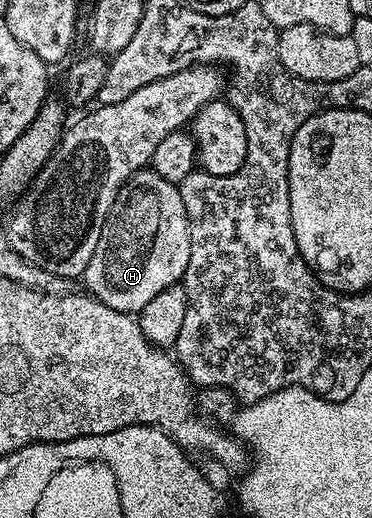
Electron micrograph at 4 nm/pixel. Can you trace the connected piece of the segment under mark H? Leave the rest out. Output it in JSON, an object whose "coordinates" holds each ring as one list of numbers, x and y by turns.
{"coordinates":[[146,167,132,173,115,195,83,282,89,288,86,290,107,307,136,315,159,291,184,278,190,255,189,220,180,188]]}

